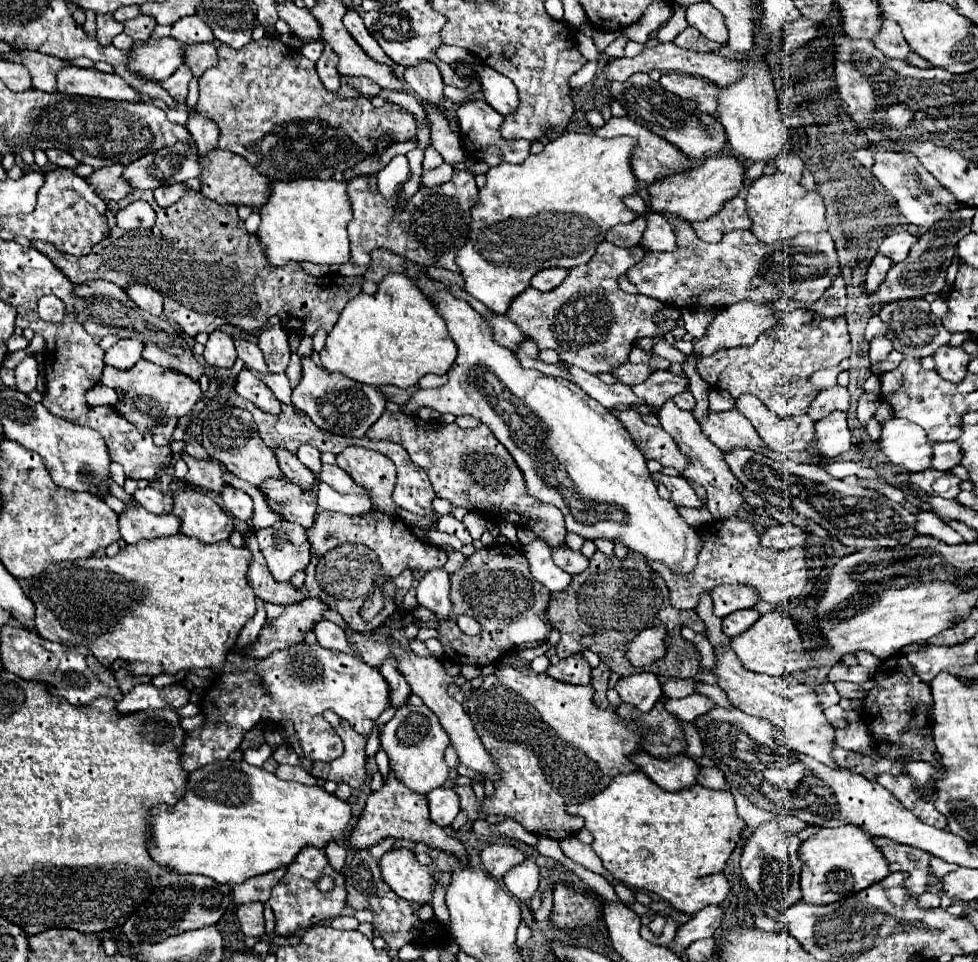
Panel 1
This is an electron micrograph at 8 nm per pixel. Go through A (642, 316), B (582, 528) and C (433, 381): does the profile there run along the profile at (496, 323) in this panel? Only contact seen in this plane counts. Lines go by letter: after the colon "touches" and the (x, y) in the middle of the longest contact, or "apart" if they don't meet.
A: touches (516, 325)
B: touches (493, 339)
C: apart

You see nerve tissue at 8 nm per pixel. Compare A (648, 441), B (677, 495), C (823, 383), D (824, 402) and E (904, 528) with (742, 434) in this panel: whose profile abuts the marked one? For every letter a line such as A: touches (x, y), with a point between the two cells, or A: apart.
A: apart
B: apart
C: apart
D: apart
E: touches (746, 449)

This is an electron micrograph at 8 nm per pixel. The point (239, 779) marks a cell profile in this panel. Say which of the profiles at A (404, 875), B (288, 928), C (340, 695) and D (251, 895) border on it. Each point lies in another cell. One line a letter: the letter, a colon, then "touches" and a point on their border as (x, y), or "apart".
A: apart
B: touches (301, 852)
C: touches (207, 763)
D: touches (250, 877)

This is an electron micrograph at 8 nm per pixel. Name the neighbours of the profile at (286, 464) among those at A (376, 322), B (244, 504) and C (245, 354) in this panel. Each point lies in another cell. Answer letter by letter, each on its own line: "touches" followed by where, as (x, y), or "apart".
A: apart
B: apart
C: apart

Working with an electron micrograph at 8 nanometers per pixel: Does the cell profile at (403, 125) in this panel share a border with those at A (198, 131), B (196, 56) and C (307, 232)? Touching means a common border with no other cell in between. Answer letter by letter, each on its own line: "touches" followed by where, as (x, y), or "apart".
A: touches (215, 124)
B: touches (214, 66)
C: touches (301, 178)

